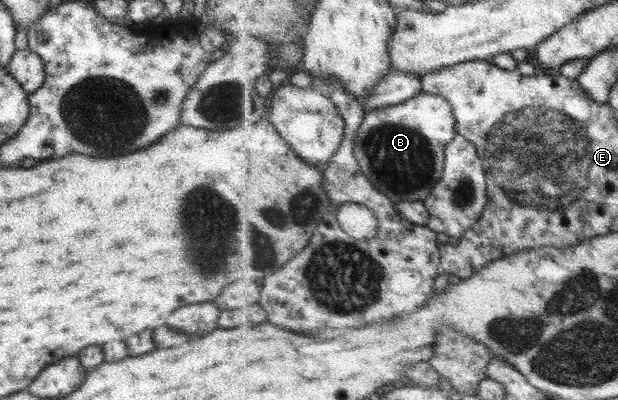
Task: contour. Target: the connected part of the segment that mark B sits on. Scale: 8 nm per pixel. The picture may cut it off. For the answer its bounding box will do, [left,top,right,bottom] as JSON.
[355,93,457,205]

